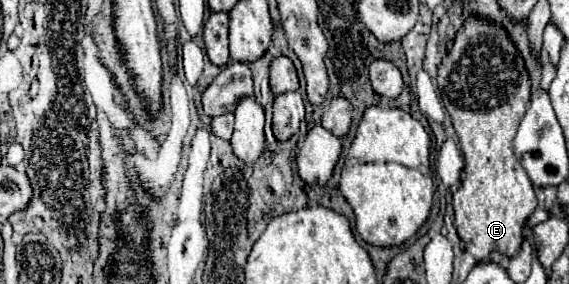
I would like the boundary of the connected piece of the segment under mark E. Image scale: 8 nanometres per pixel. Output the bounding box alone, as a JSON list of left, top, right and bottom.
[437,19,537,261]

